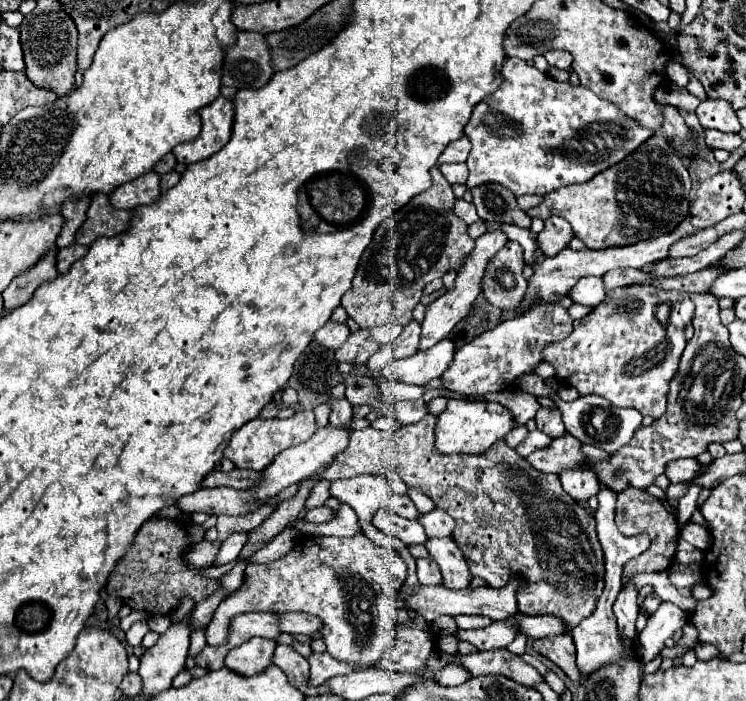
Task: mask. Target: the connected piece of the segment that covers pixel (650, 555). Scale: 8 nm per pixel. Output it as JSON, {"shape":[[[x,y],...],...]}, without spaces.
{"shape":[[[628,487],[626,491],[618,493],[618,503],[616,503],[616,525],[622,531],[622,535],[640,535],[646,533],[650,537],[650,547],[646,553],[630,559],[624,567],[624,579],[634,573],[652,573],[652,571],[666,571],[676,555],[676,545],[680,537],[680,525],[676,517],[652,495],[646,491],[638,491],[634,487]]]}

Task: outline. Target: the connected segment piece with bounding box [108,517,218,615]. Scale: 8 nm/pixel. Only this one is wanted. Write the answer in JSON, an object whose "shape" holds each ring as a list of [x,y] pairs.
{"shape":[[[148,519],[130,543],[130,551],[116,563],[110,579],[108,593],[118,595],[126,605],[138,611],[150,611],[152,615],[168,615],[184,597],[192,597],[196,603],[206,599],[218,589],[218,579],[202,577],[200,571],[184,563],[184,551],[190,547],[186,531],[170,519]]]}

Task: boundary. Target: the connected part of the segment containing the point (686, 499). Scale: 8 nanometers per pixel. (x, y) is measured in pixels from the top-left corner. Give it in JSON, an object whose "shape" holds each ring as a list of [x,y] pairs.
{"shape":[[[692,485],[688,489],[688,493],[682,499],[678,499],[678,521],[682,525],[688,523],[690,517],[692,517],[692,513],[698,509],[698,495],[700,495],[700,491],[702,491],[702,487]]]}

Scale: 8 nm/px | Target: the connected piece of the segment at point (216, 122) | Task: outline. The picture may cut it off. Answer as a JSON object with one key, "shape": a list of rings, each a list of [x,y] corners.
{"shape":[[[218,97],[204,109],[200,109],[202,131],[194,141],[184,141],[172,149],[176,161],[190,165],[202,159],[208,159],[216,151],[220,151],[232,133],[234,121],[234,105],[226,97]]]}

